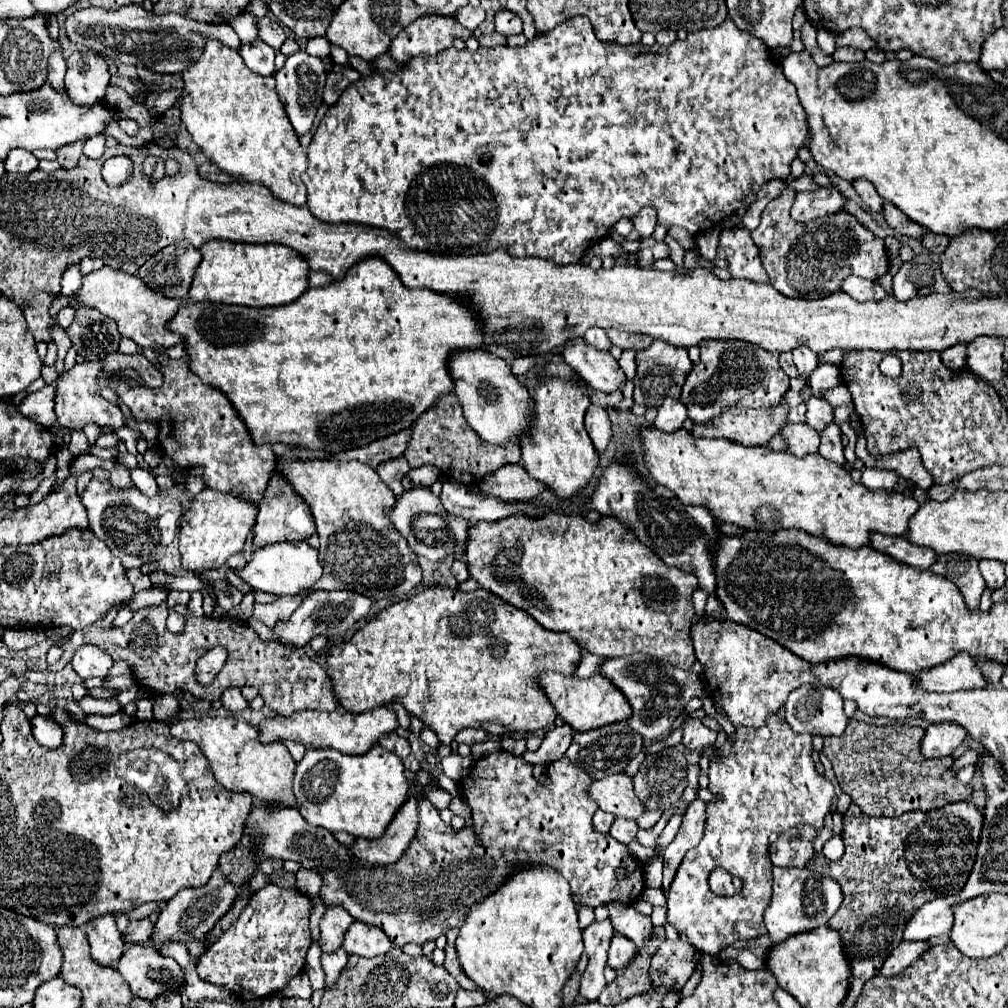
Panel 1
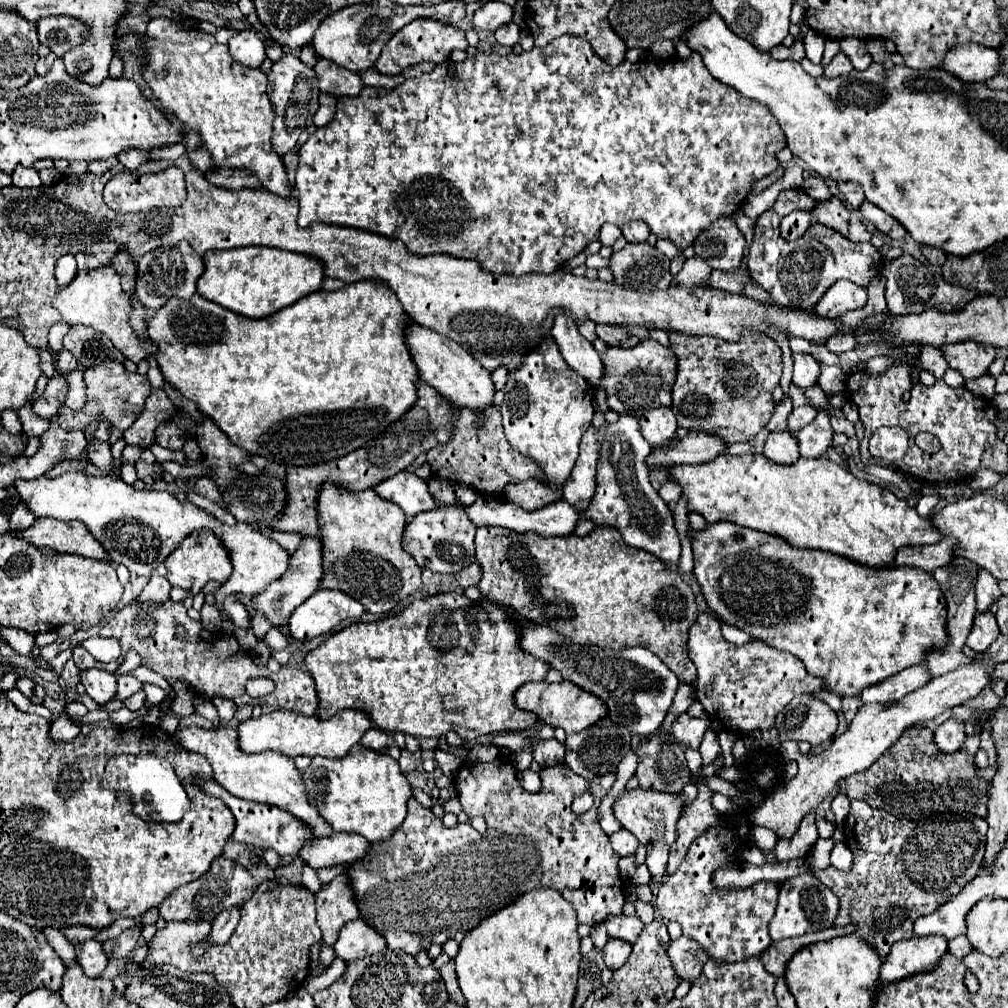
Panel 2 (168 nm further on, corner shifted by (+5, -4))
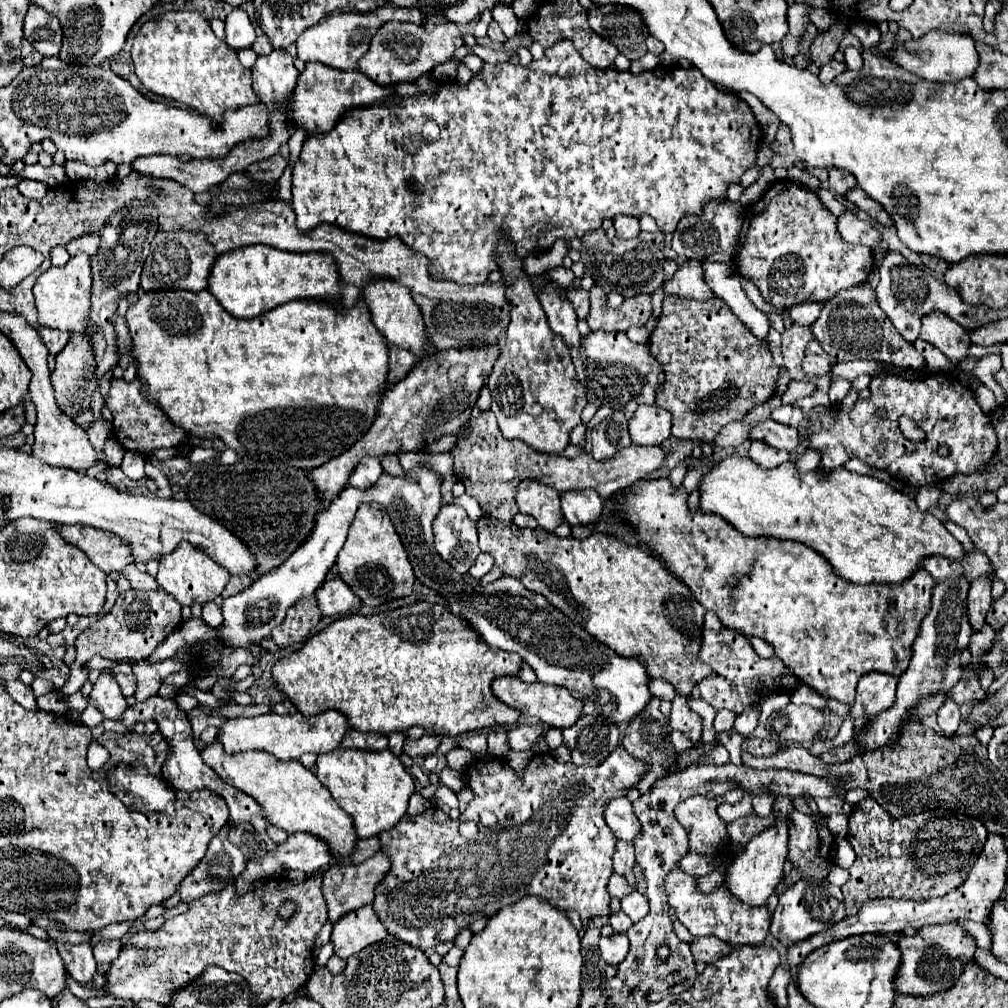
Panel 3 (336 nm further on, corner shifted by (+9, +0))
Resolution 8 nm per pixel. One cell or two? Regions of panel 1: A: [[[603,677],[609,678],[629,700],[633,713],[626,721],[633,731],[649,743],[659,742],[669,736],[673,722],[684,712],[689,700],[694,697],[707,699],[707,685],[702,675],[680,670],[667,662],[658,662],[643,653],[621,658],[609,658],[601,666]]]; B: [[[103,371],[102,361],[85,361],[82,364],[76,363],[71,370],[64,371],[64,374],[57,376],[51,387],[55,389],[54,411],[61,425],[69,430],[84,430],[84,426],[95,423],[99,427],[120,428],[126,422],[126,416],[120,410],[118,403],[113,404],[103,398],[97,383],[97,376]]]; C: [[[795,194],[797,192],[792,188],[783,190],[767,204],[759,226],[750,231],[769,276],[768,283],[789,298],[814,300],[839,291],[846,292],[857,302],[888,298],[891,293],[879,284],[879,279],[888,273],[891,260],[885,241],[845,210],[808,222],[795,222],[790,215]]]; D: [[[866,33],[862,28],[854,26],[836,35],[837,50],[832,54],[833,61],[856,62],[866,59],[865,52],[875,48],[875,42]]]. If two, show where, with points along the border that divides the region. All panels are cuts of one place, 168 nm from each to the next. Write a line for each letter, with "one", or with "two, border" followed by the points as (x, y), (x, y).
A: one
B: one
C: two, border (878, 281), (852, 274), (842, 282), (840, 285), (841, 290)
D: two, border (836, 48), (850, 45), (864, 52)

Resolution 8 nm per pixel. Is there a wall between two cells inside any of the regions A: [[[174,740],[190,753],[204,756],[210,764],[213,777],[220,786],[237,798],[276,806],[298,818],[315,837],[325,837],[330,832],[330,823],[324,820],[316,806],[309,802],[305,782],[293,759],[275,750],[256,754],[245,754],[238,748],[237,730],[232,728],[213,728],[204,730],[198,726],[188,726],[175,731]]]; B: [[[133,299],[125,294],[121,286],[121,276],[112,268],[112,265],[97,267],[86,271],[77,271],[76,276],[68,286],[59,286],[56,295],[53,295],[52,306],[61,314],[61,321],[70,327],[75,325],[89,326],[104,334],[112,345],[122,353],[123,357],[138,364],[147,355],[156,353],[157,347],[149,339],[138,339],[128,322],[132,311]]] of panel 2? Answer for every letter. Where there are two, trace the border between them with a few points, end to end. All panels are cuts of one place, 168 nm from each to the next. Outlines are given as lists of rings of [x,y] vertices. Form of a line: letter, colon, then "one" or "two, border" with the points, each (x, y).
A: one
B: one

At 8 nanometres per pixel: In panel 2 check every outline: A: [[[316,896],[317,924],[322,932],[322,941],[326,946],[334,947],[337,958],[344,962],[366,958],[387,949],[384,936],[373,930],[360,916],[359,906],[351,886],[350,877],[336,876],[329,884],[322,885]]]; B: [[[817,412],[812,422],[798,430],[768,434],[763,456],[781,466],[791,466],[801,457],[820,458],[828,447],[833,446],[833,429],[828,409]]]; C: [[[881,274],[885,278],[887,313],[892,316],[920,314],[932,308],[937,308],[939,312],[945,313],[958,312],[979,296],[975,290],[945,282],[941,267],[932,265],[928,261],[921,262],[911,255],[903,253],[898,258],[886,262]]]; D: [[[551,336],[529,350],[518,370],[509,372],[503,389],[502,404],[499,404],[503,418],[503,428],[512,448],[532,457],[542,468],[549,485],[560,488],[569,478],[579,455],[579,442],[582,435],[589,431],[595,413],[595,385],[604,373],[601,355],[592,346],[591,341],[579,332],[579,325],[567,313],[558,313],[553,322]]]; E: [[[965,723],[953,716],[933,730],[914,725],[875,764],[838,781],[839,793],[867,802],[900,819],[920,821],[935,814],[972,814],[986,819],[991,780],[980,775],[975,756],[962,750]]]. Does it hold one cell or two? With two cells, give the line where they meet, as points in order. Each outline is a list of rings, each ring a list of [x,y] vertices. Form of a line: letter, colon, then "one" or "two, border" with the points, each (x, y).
A: two, border (358, 918), (351, 919), (339, 930), (338, 937), (333, 944), (334, 946)
B: two, border (791, 431), (790, 435), (796, 443), (796, 448), (801, 456)
C: one
D: two, border (550, 336), (555, 341), (563, 359), (593, 386)
E: two, border (934, 730), (934, 741), (942, 750), (949, 753), (960, 749)

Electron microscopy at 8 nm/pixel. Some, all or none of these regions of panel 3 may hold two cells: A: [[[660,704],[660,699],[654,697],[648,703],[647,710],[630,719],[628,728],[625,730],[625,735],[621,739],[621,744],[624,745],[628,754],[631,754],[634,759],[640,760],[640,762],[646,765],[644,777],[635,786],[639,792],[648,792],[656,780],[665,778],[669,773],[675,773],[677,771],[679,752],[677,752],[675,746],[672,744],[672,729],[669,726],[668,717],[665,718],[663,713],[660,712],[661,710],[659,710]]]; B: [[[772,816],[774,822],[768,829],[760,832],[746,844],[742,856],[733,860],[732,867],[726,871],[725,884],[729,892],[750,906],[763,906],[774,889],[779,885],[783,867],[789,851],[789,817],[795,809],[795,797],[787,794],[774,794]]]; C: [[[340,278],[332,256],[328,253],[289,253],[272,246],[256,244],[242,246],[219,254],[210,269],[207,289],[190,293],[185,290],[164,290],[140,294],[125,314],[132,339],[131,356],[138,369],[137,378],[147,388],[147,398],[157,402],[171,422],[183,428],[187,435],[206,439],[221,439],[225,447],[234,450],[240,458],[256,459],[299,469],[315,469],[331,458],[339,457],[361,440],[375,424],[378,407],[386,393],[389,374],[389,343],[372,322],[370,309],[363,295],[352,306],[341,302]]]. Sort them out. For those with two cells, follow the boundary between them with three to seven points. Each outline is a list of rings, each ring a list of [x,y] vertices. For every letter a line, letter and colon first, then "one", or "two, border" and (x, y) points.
A: one
B: one
C: two, border (207, 288), (229, 313), (240, 318), (259, 315), (292, 299), (315, 298), (340, 302)

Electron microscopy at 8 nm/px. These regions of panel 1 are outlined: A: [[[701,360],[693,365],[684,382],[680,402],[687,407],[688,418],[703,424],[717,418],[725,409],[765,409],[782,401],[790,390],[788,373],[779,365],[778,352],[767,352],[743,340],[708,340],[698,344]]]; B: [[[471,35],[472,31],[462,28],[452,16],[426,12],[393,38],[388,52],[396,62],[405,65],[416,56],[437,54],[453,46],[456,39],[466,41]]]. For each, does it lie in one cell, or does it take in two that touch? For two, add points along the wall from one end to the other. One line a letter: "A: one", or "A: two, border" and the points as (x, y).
A: one
B: one

